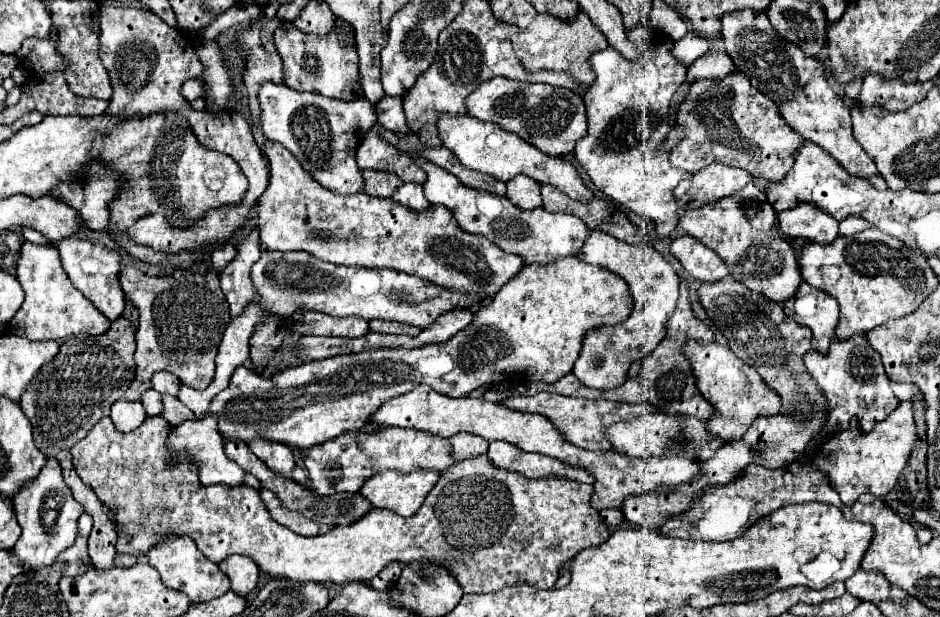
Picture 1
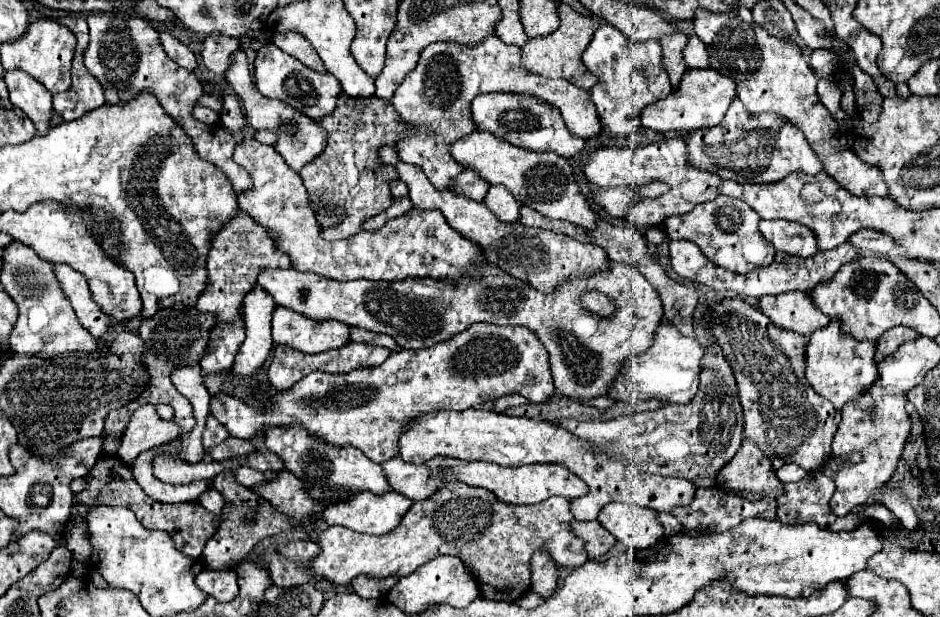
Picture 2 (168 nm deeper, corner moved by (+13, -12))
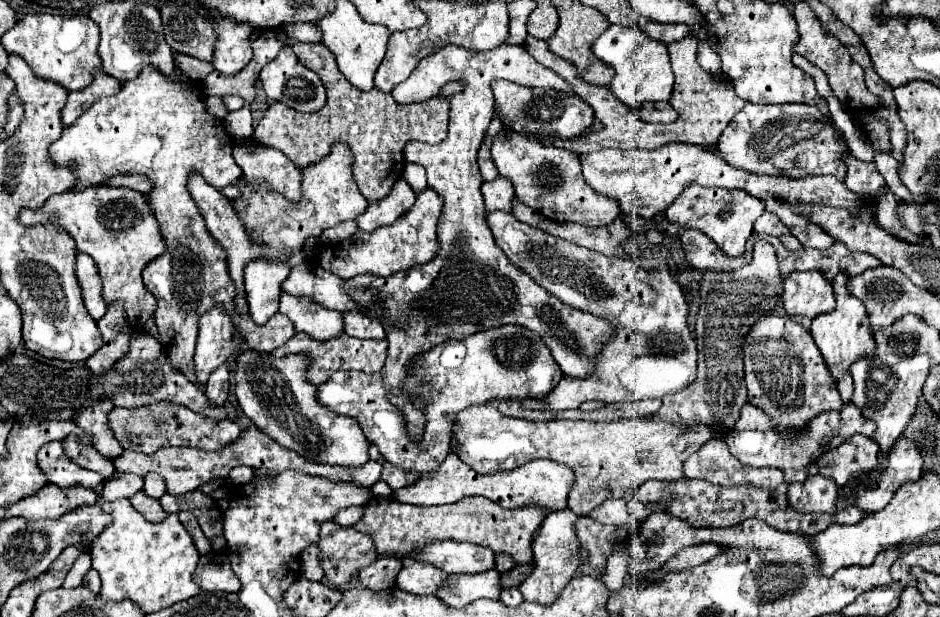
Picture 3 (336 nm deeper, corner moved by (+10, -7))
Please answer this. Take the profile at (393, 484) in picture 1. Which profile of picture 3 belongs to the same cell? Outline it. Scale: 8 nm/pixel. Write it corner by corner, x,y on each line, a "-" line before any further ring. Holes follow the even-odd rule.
356,506
344,508
344,510
338,512
336,522
338,522
340,526
354,526
354,524
362,518
362,512
364,512
364,508
356,508

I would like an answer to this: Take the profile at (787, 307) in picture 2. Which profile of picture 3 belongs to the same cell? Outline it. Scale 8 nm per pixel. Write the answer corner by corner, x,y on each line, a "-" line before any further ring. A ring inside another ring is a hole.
808,270
792,272
792,276
784,280
782,302
792,318
816,318
818,314
832,312
836,298
832,292
832,282
824,276
824,272

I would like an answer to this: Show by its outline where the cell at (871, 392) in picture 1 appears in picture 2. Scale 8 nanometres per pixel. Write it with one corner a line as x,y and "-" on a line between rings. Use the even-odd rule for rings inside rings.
831,319
825,329
819,329
811,335
805,353
805,379
815,389
817,395
825,397
839,411
849,401
859,401
865,389
877,381
877,367
873,363
875,343
871,341
855,341
851,337
841,335
839,321

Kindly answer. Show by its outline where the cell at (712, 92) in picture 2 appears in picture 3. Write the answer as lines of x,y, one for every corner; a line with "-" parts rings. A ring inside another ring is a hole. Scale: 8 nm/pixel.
648,102
636,110
636,116
652,124
670,124
678,119
679,114
668,102

